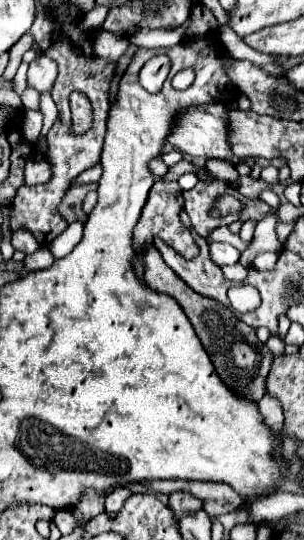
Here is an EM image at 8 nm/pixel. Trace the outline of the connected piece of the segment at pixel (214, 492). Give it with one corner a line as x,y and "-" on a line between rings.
151,481
147,483
159,493
173,493
173,491
189,491
205,503
205,511
211,517
235,511
243,505
243,497
235,493
227,483
217,481

